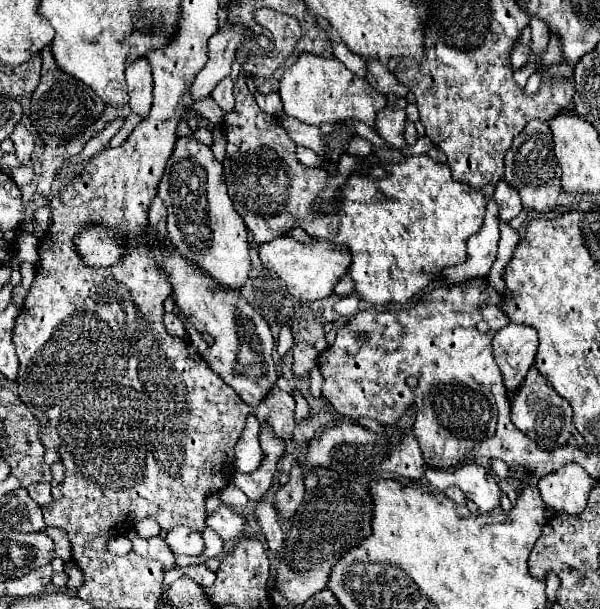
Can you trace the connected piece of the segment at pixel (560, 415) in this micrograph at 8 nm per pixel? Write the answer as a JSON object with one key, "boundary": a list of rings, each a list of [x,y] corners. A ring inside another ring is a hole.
{"boundary":[[[535,366],[529,370],[523,390],[511,398],[511,420],[513,424],[533,442],[537,442],[543,450],[553,450],[557,446],[563,446],[569,440],[569,434],[573,430],[573,418],[571,418],[571,406],[565,398],[561,398],[553,386],[535,370]]]}

